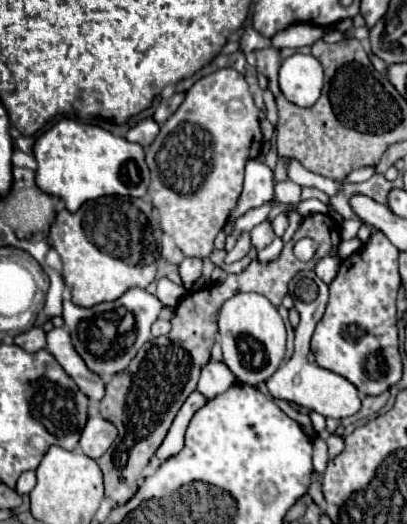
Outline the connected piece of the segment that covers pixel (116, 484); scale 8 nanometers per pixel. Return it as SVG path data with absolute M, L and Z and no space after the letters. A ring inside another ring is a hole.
M324 213L308 215L302 219L294 237L284 245L278 259L268 263L252 259L242 273L236 275L230 273L222 285L204 287L180 299L170 319L172 329L168 333L168 339L160 343L144 343L136 353L136 357L132 359L132 363L128 365L128 369L116 373L106 383L106 395L100 401L100 415L118 429L116 441L100 457L108 499L112 499L116 505L124 505L138 491L138 479L142 475L142 469L150 463L150 457L162 445L172 425L172 419L176 417L186 397L196 389L200 369L210 361L210 349L216 335L216 319L220 305L240 291L260 293L268 297L272 305L280 305L282 297L288 293L290 279L298 271L314 269L318 259L326 255L338 255L338 243L340 243L340 225L330 215ZM302 237L310 237L318 243L318 251L308 263L298 261L292 253L294 243Z

